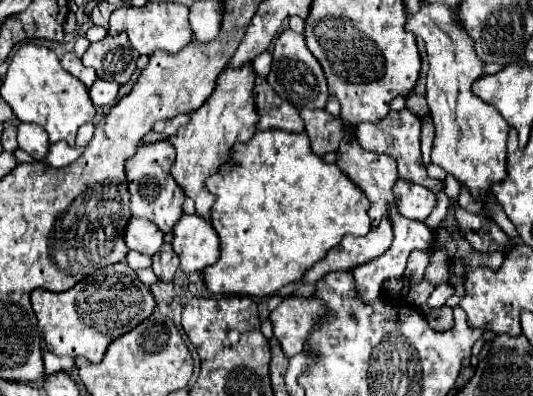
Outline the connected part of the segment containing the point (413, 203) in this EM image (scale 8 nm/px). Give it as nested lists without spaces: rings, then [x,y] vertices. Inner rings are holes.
[[[398,179],[398,183],[394,183],[394,195],[398,195],[400,213],[408,219],[422,223],[428,219],[428,215],[438,203],[434,191],[416,183],[408,183],[404,179]]]

